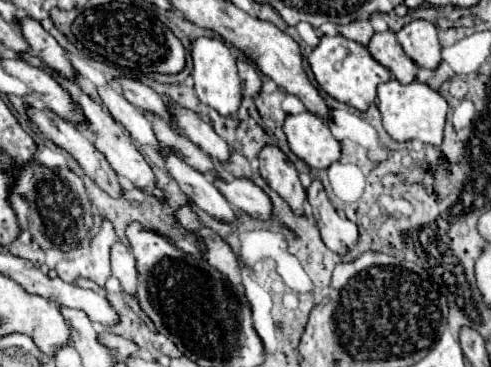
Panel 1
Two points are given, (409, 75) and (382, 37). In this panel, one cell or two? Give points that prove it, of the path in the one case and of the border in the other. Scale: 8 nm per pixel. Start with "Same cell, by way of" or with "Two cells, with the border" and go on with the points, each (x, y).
Same cell, by way of (394, 54)

